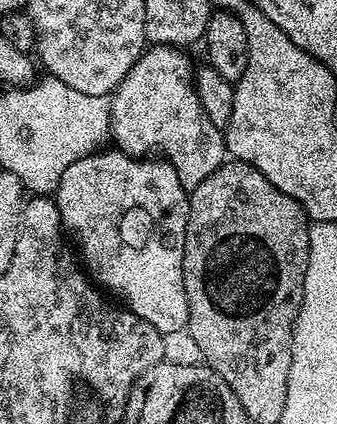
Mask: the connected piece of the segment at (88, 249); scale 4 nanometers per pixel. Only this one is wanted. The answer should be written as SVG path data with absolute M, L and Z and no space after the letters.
M118 148L112 150L114 154L105 149L85 155L69 165L61 176L57 201L64 227L75 233L82 265L104 291L116 290L124 298L126 309L141 316L141 320L149 320L149 324L163 334L185 330L189 320L189 300L185 296L183 249L191 207L189 191L182 186L171 162L147 162L151 160L125 154Z

